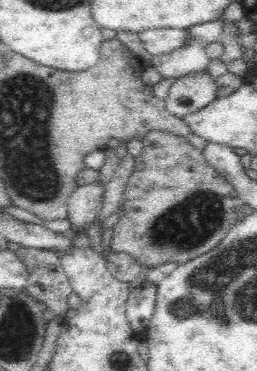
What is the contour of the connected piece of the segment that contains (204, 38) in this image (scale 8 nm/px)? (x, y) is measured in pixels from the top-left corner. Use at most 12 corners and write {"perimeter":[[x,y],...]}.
{"perimeter":[[223,21],[187,29],[187,43],[151,65],[163,79],[207,71],[205,45],[219,41]]}

